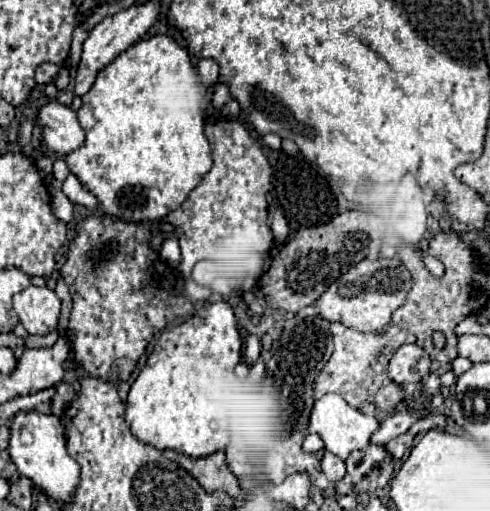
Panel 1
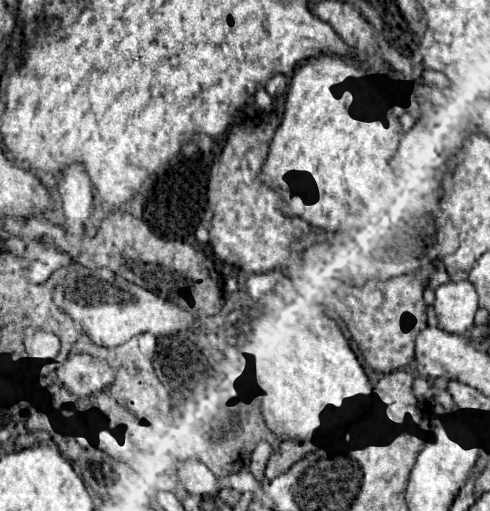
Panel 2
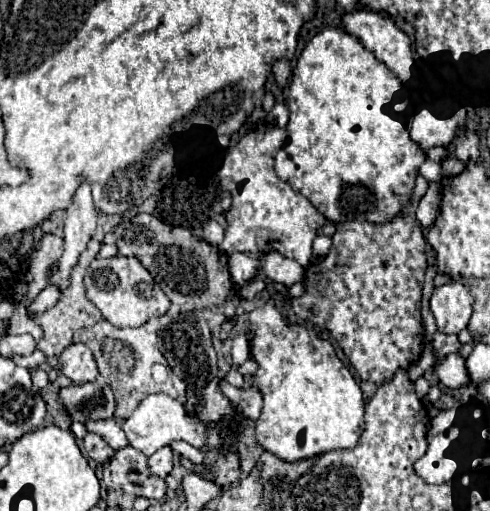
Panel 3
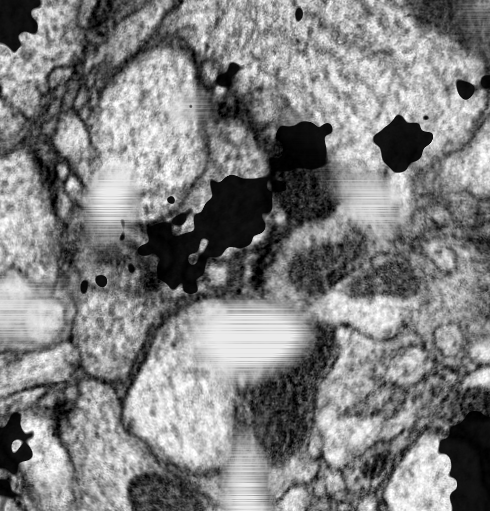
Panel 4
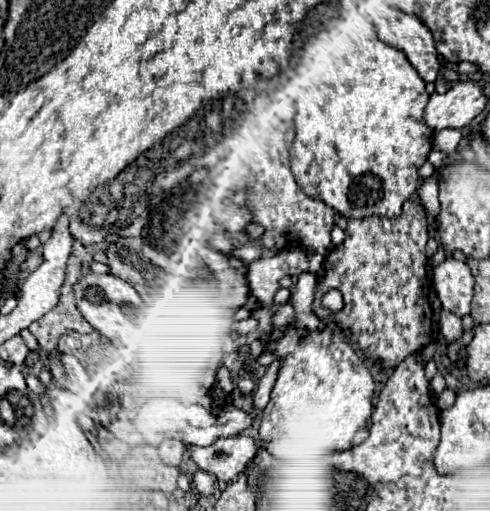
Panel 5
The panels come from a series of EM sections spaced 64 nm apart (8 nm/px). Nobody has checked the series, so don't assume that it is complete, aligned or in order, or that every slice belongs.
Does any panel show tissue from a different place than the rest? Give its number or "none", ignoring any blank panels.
none

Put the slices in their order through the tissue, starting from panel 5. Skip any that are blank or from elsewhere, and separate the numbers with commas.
5, 3, 1, 4, 2

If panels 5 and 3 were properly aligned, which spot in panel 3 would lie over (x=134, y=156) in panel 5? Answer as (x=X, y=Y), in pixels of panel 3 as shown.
(x=144, y=140)

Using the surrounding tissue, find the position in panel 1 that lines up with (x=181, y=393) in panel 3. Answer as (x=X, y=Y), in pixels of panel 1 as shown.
(x=308, y=393)

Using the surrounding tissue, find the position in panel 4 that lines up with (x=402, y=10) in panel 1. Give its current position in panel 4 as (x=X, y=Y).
(x=403, y=1)

